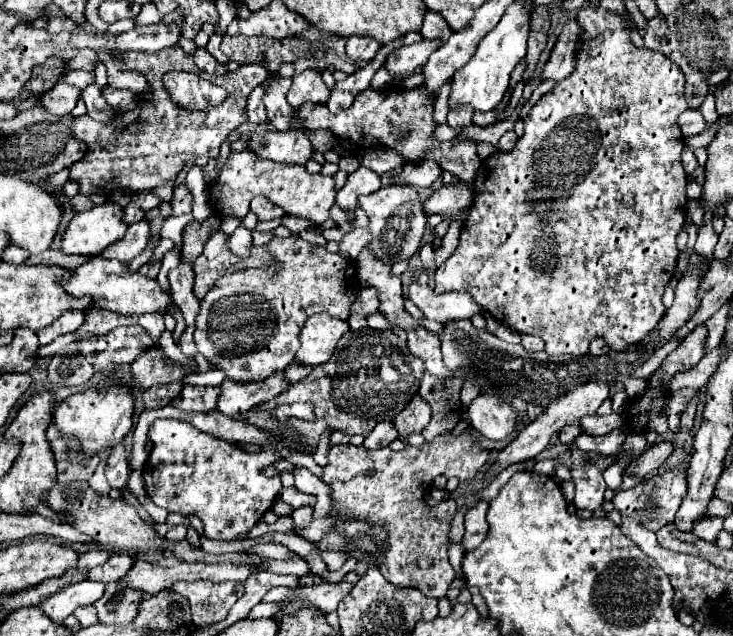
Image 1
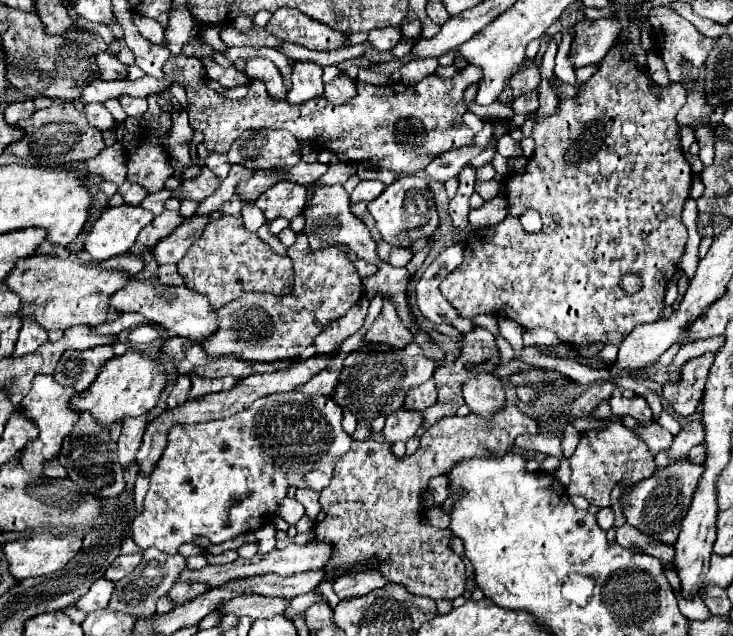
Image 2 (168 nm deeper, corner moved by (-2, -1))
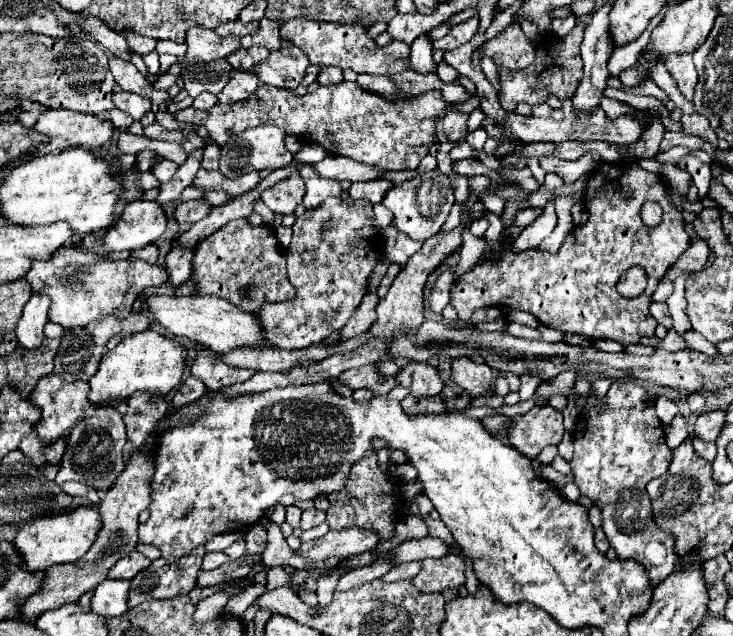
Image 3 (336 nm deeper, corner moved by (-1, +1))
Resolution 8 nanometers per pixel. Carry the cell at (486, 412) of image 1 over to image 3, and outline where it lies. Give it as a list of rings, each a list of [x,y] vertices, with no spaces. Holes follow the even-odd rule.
[[[457,358],[451,364],[451,378],[471,398],[481,398],[493,388],[493,370],[487,364],[475,364],[469,358]]]

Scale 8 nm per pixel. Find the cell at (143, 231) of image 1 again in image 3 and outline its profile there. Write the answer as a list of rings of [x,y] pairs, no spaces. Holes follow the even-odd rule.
[[[191,200],[191,202],[183,202],[175,208],[175,222],[181,226],[185,224],[193,224],[197,220],[201,220],[203,216],[207,216],[207,212],[211,210],[211,206],[205,200]]]

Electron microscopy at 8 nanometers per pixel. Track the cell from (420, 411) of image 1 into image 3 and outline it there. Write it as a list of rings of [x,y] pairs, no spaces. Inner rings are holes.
[[[411,362],[397,374],[397,384],[403,388],[409,388],[409,394],[413,396],[435,396],[439,394],[439,388],[443,388],[443,380],[439,378],[439,372],[435,366],[429,366],[425,362]]]

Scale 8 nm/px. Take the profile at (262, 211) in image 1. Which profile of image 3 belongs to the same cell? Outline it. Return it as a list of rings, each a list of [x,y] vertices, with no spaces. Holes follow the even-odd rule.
[[[299,174],[289,176],[275,186],[267,188],[261,196],[265,206],[269,206],[275,214],[293,214],[305,196],[305,184]]]

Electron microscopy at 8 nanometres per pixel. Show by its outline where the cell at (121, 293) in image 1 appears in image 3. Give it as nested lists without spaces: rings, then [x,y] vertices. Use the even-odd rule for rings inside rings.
[[[149,296],[145,298],[149,314],[171,334],[197,342],[213,352],[227,352],[241,346],[263,346],[263,330],[255,314],[235,308],[217,296]]]

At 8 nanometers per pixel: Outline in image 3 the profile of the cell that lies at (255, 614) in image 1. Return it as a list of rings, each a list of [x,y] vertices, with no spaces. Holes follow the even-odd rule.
[[[381,560],[379,564],[351,570],[351,572],[347,572],[347,574],[343,574],[343,576],[339,578],[339,584],[337,584],[335,592],[347,592],[347,590],[351,590],[351,588],[355,588],[355,586],[361,586],[361,584],[365,584],[365,582],[373,582],[375,578],[383,576],[389,568],[391,568],[391,564],[387,564],[385,560]]]

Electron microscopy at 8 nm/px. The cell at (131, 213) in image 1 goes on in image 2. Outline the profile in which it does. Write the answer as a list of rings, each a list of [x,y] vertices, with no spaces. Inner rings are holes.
[[[164,188],[164,190],[156,192],[156,194],[148,194],[140,206],[146,208],[146,210],[150,210],[154,216],[160,216],[160,214],[164,212],[164,204],[166,204],[166,200],[168,200],[170,196],[172,196],[172,192]]]

